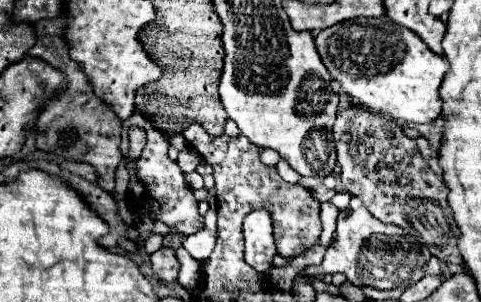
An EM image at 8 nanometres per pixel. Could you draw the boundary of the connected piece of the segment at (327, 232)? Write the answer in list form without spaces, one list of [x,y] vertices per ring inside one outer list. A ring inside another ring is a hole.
[[[324,202],[322,204],[322,236],[320,236],[320,242],[324,246],[328,246],[330,240],[332,240],[334,226],[336,226],[336,216],[338,216],[336,206],[332,202]]]

